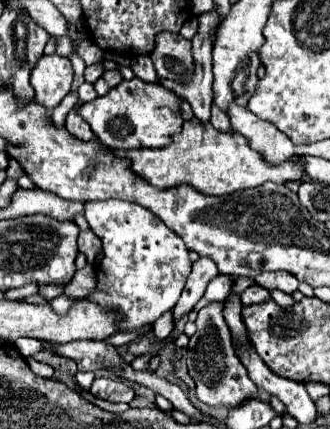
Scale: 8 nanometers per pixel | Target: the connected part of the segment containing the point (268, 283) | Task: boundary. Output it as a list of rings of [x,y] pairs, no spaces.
[[[267,271],[267,273],[259,273],[255,277],[255,283],[261,285],[263,289],[267,291],[273,291],[273,289],[279,289],[287,295],[293,295],[297,291],[297,285],[299,281],[295,279],[295,275],[287,273],[287,271]]]

